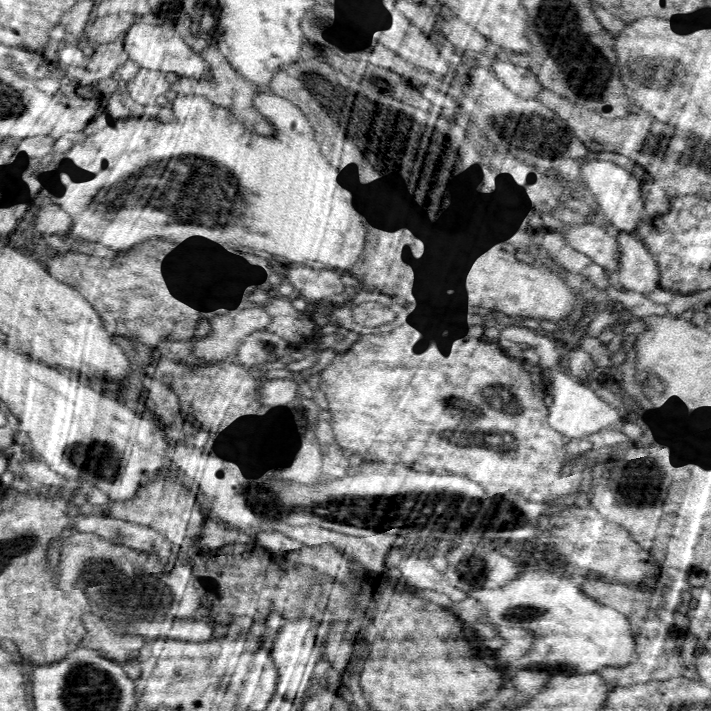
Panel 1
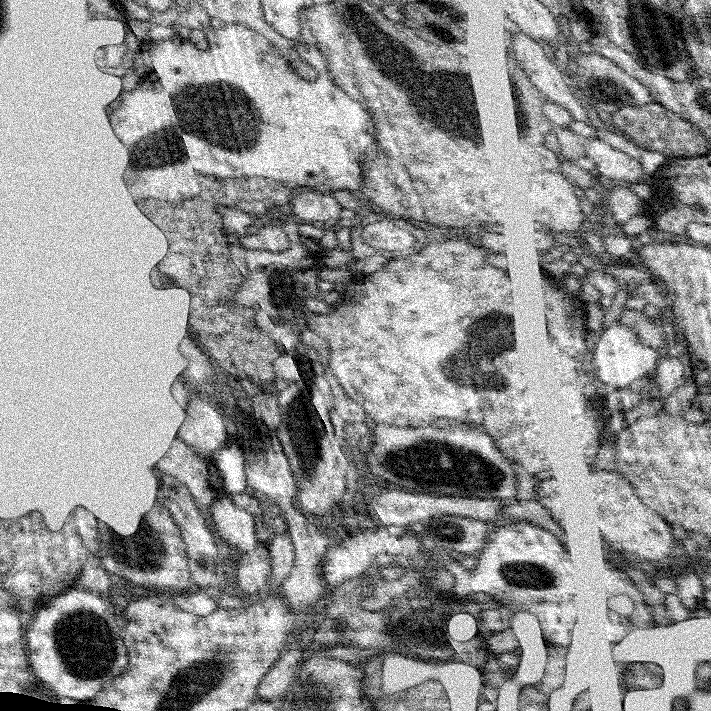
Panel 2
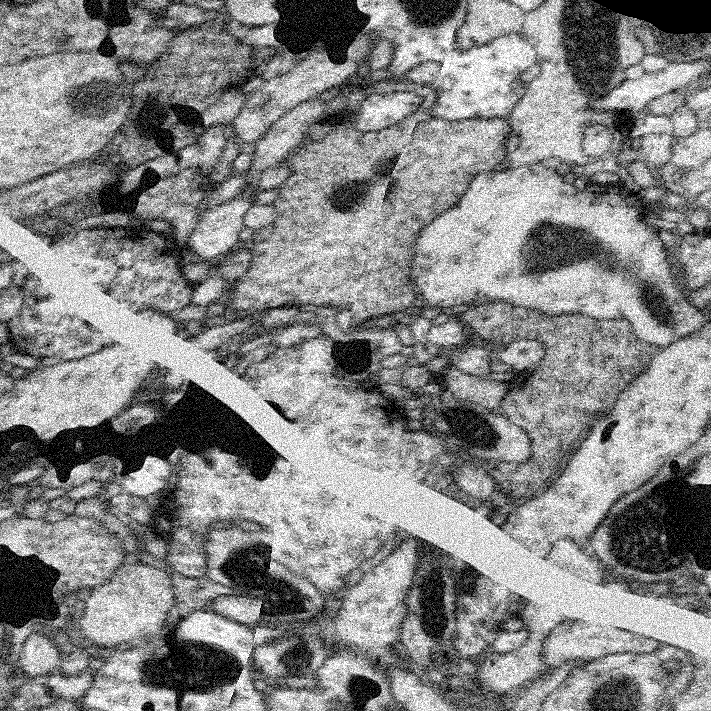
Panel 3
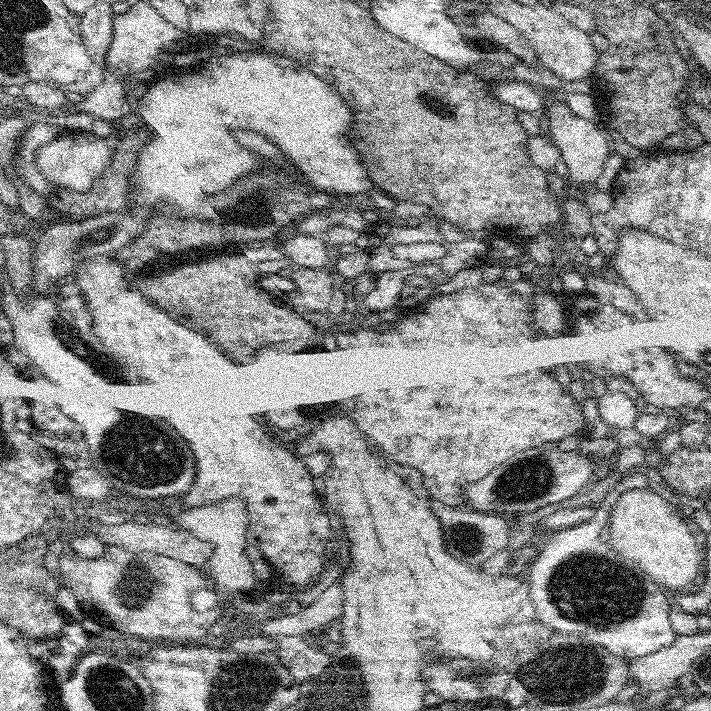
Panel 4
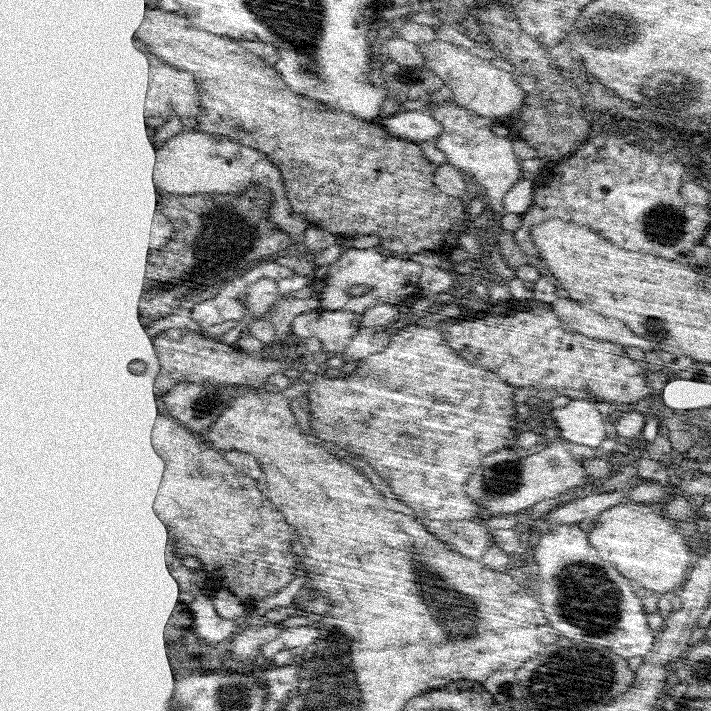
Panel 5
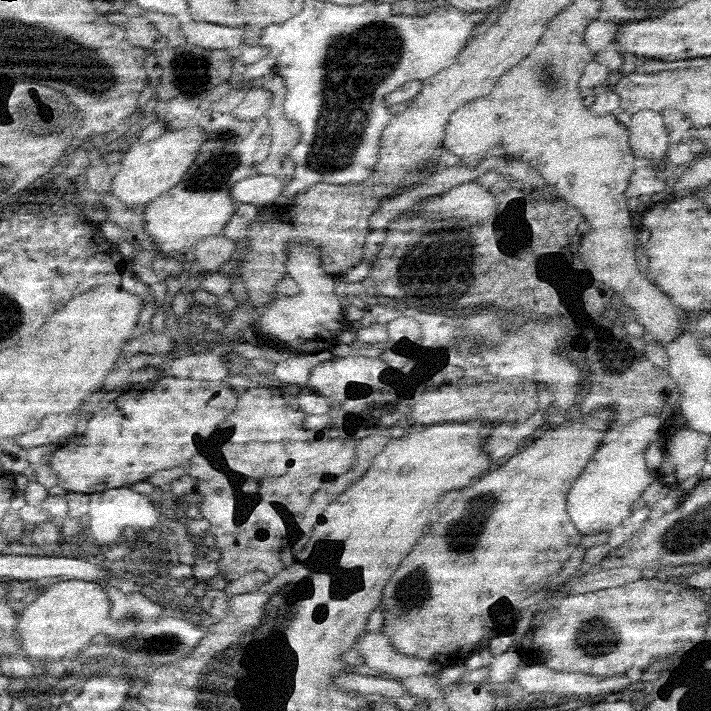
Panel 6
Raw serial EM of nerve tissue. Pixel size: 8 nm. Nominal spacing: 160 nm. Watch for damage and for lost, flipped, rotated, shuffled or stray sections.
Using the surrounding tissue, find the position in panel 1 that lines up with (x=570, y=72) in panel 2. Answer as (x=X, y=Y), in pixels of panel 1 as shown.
(x=505, y=136)

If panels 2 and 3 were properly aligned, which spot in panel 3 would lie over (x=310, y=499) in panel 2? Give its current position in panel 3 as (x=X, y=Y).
(x=428, y=623)

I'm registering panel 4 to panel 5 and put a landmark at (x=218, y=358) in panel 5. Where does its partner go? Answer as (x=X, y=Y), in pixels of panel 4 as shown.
(x=293, y=330)

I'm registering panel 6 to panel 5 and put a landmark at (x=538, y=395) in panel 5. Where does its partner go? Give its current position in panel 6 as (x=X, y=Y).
(x=151, y=470)

